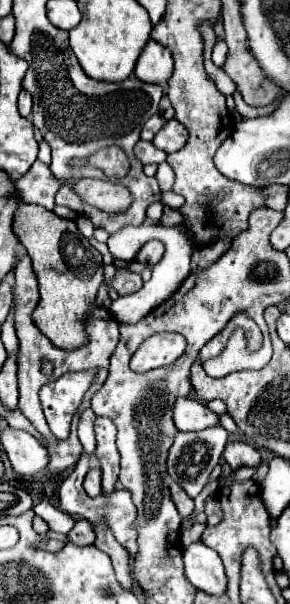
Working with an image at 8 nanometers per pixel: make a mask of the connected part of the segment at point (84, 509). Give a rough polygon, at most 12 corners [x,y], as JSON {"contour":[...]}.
{"contour":[[89,455],[59,487],[59,509],[95,523],[137,553],[137,509],[127,489],[87,497]]}

